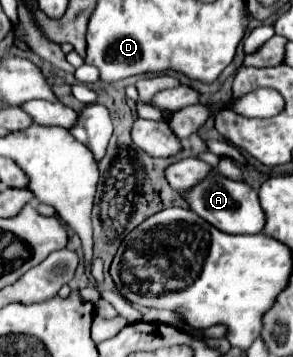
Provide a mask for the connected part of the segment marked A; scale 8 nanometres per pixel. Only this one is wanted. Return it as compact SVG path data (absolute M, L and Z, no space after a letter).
M213 171L205 181L195 185L191 191L183 193L189 207L209 221L213 227L221 229L223 233L261 233L265 225L265 213L259 205L259 195L247 183L231 181L217 171Z

